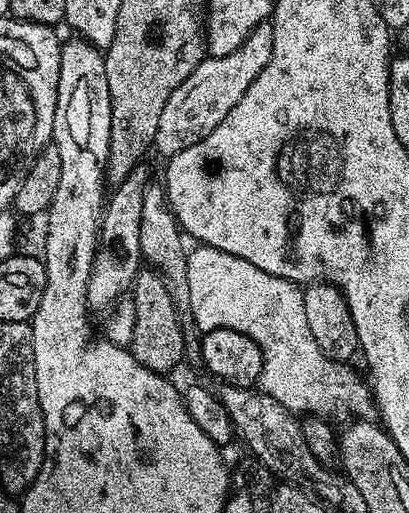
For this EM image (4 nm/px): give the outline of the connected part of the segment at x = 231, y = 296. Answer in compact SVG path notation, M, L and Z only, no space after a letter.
M206 246L206 322L210 322L210 330L235 330L258 345L262 353L262 371L258 377L261 391L298 416L331 416L334 413L346 414L351 410L355 419L369 419L376 407L367 379L363 375L361 378L353 370L353 365L336 362L323 354L320 344L316 344L312 336L312 328L308 328L302 296L303 291L288 279L272 276L240 256Z

